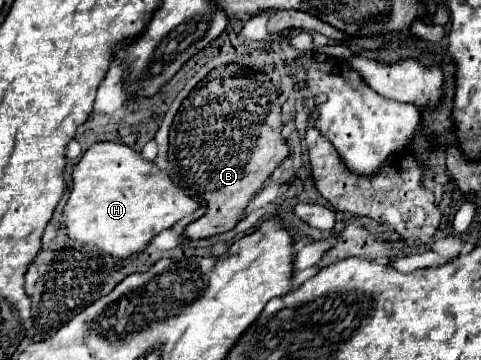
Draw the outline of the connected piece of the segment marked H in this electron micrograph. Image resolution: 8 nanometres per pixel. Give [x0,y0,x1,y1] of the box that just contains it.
[63,143,199,259]

